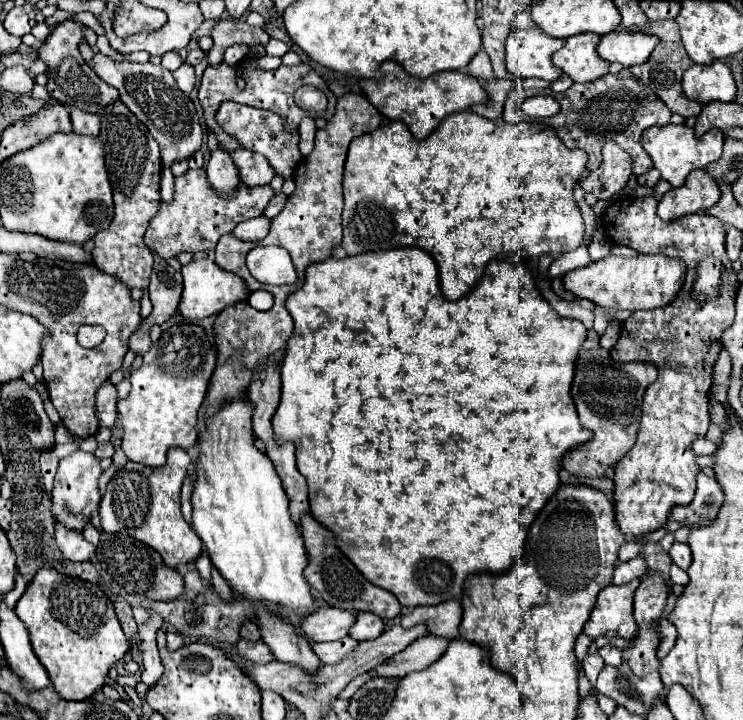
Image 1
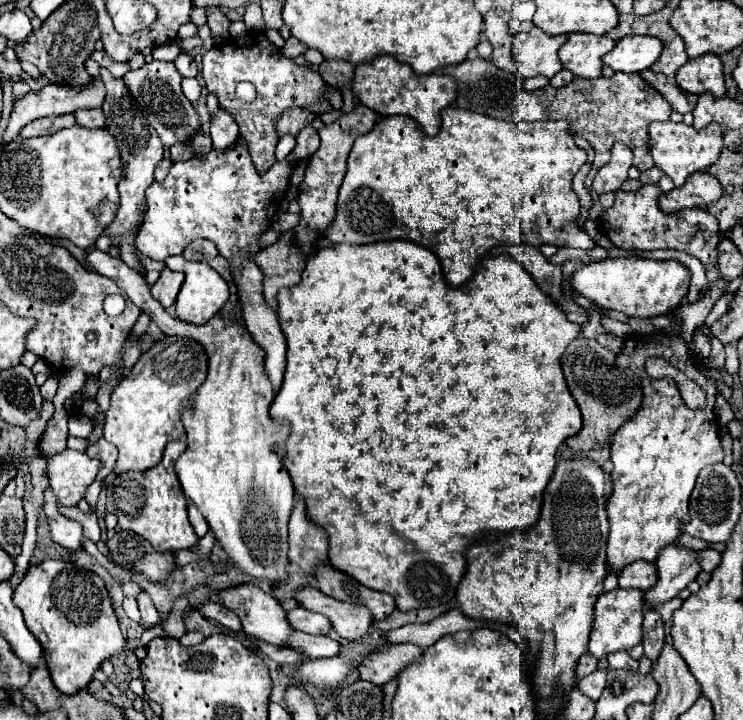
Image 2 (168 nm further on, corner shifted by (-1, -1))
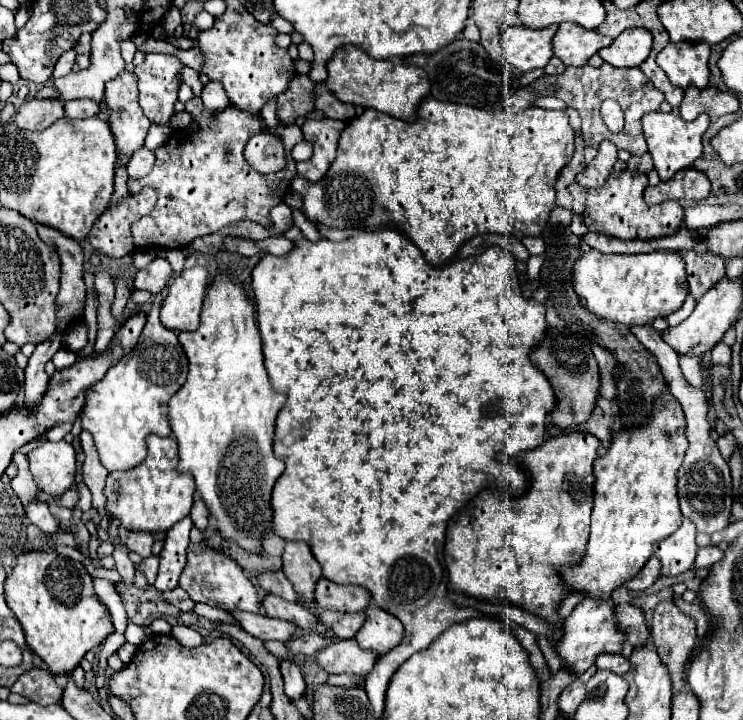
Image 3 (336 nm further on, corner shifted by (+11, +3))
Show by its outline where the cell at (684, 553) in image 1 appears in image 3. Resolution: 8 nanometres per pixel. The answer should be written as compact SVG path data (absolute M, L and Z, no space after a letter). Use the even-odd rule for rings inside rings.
M706 546L706 548L698 548L694 568L710 568L712 564L720 562L722 558L724 558L724 550L722 550L722 548L718 548L718 546Z

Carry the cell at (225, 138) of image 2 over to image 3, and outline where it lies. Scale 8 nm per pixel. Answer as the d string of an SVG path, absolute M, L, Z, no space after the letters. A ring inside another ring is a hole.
M208 82L204 86L202 102L204 102L208 112L220 112L230 104L228 96L226 96L226 90L224 90L224 86L220 82Z

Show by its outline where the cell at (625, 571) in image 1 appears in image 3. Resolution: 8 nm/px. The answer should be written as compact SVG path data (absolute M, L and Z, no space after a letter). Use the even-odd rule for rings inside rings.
M652 556L646 564L644 570L640 570L640 574L636 574L636 578L632 578L632 582L628 582L628 590L646 590L648 586L652 586L658 578L660 578L660 558Z

